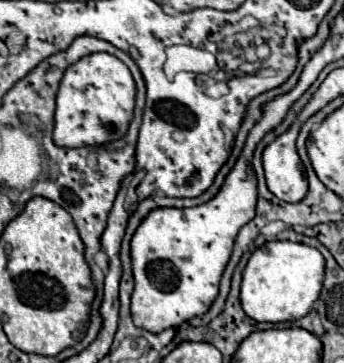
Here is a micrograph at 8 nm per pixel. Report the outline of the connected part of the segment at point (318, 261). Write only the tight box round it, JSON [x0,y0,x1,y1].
[240,241,326,323]

